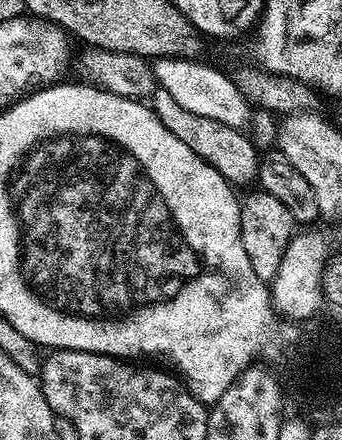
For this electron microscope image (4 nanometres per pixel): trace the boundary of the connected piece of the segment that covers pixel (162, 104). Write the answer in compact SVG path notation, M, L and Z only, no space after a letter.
M162 88L154 91L151 107L159 122L167 126L167 130L175 134L179 142L184 142L190 150L195 150L195 154L199 154L203 162L215 166L215 170L223 174L227 183L240 186L251 182L253 184L258 179L259 149L242 129L223 126L223 122L215 122L215 118L203 118L203 114L191 114L191 110L179 106L179 102L175 102L175 98L171 98L171 94L167 94L167 90Z

